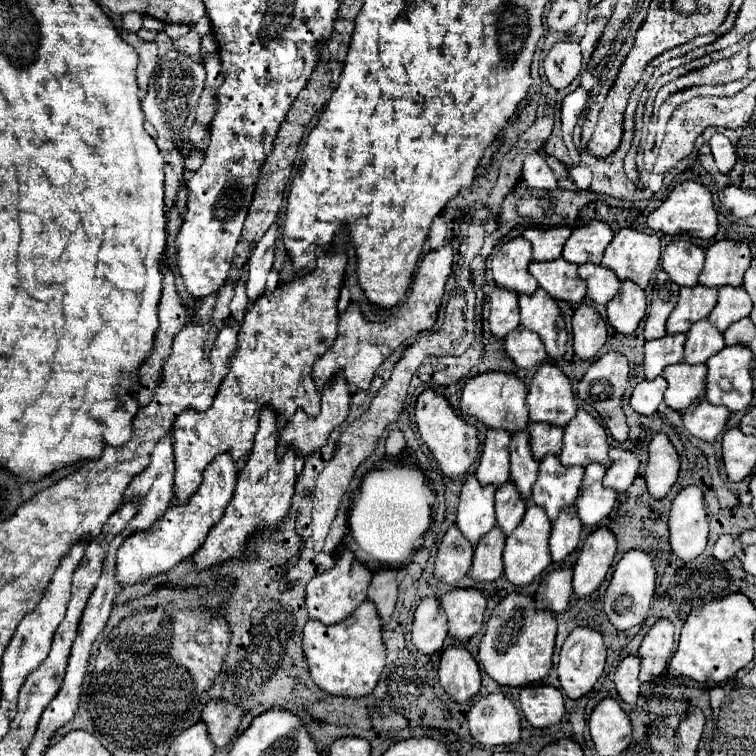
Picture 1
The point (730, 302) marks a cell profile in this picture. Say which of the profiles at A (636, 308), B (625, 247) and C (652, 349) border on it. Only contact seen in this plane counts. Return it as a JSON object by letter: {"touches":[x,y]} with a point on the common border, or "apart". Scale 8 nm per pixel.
{"A":"apart","B":"apart","C":"apart"}

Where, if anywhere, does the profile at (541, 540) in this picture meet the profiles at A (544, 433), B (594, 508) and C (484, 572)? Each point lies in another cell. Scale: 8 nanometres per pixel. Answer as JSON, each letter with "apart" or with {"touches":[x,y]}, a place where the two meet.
{"A":"apart","B":"apart","C":{"touches":[502,556]}}

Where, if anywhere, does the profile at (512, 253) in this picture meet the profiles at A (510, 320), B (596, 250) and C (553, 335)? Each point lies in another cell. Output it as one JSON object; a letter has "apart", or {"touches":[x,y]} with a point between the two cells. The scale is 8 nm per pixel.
{"A":{"touches":[507,288]},"B":"apart","C":{"touches":[529,294]}}

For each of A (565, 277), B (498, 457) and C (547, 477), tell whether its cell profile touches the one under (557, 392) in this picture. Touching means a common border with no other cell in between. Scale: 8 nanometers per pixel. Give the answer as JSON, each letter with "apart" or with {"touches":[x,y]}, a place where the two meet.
{"A":"apart","B":"apart","C":"apart"}

